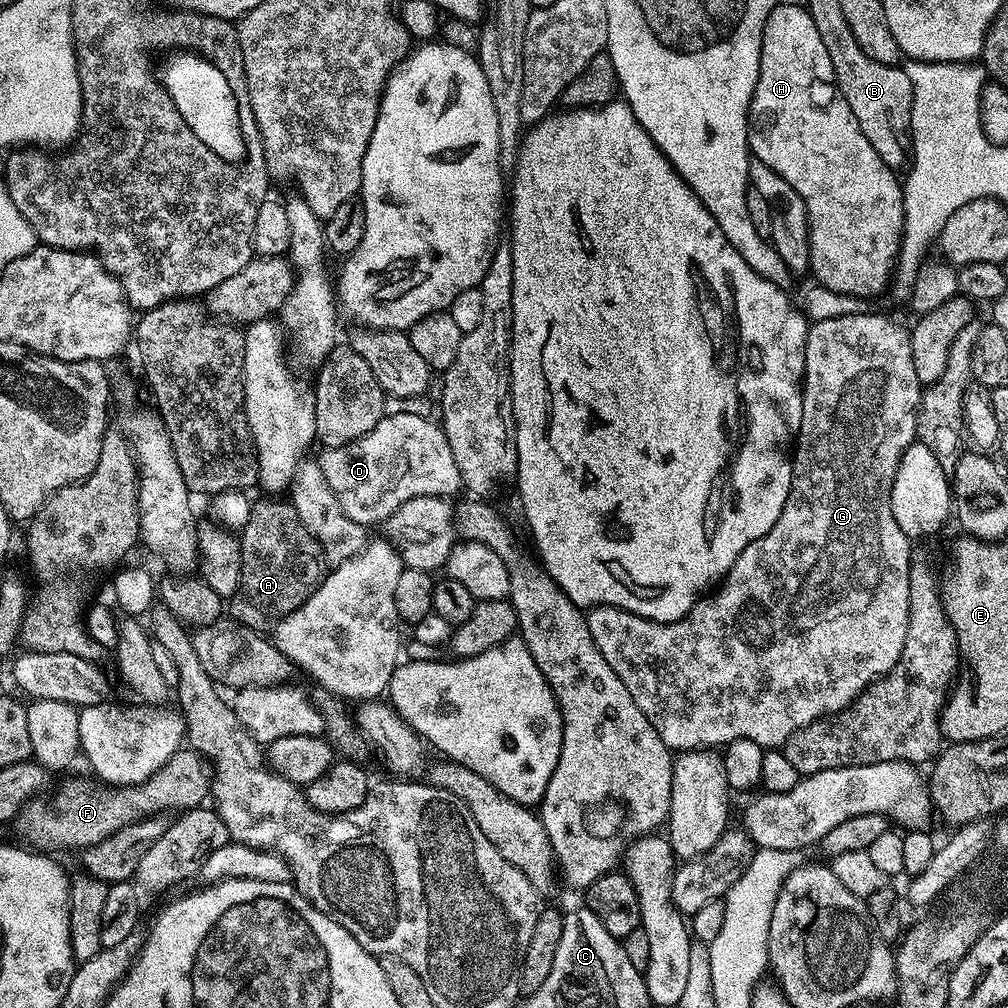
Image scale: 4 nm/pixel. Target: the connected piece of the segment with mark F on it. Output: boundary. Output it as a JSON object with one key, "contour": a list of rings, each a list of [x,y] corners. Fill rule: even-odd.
{"contour":[[[182,746],[170,757],[166,766],[160,768],[145,784],[133,784],[129,788],[117,788],[89,778],[89,780],[72,780],[69,784],[62,785],[60,793],[37,814],[36,836],[40,839],[41,846],[39,845],[39,847],[44,850],[52,850],[48,848],[80,848],[80,850],[86,850],[90,846],[110,838],[110,834],[114,834],[122,826],[132,824],[146,816],[163,813],[168,810],[166,808],[187,810],[201,807],[209,799],[209,796],[209,761],[193,748]]]}

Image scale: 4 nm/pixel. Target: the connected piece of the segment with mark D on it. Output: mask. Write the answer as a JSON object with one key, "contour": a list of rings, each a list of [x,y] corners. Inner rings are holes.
{"contour":[[[389,411],[370,430],[370,434],[362,434],[354,442],[337,448],[324,448],[318,459],[322,472],[326,474],[326,482],[330,482],[330,490],[340,498],[340,505],[354,522],[365,526],[383,525],[385,520],[394,514],[400,506],[410,502],[415,496],[455,497],[456,491],[461,491],[460,471],[458,462],[454,462],[454,454],[450,454],[450,442],[446,442],[443,427],[435,419],[427,420],[416,412]]]}

